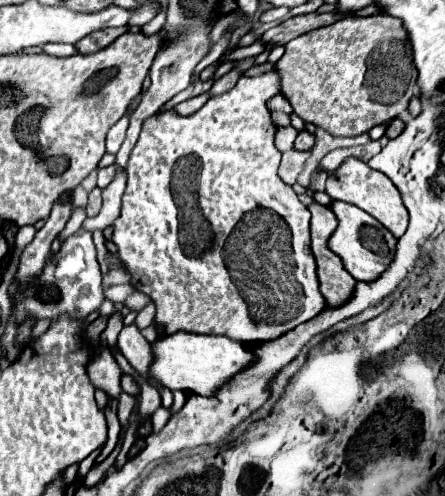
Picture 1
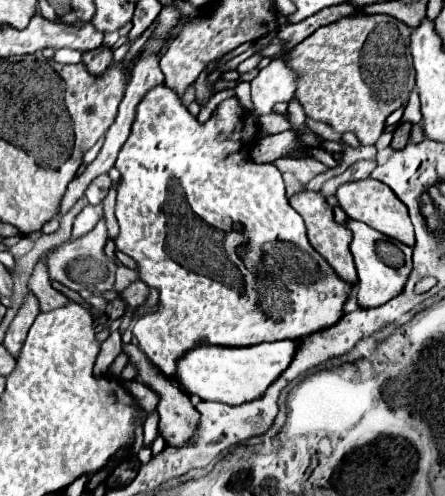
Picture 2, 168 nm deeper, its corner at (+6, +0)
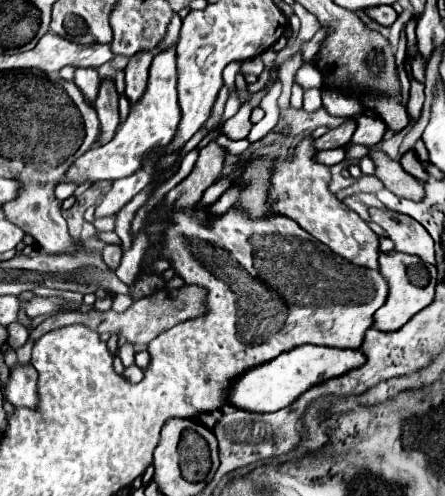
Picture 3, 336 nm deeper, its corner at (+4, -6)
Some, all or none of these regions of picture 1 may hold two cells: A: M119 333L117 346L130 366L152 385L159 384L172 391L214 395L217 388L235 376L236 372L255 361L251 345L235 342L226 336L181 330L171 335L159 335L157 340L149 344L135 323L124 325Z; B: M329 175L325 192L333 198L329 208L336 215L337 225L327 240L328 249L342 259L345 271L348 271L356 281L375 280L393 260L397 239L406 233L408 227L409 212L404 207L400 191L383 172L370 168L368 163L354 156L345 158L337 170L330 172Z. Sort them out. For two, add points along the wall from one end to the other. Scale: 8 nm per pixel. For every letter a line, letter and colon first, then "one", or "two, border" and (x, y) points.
A: two, border (150, 344), (152, 355), (151, 362), (147, 367), (147, 379)
B: two, border (333, 200), (347, 201), (367, 211), (396, 239)

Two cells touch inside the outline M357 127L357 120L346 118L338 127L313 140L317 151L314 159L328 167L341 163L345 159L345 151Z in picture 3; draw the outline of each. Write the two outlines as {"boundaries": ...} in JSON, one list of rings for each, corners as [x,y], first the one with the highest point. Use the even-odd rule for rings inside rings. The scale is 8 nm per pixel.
{"boundaries":[[[[346,118],[338,127],[330,129],[330,131],[326,132],[323,136],[313,140],[314,148],[316,151],[319,151],[331,148],[336,149],[338,147],[348,147],[357,127],[357,120],[354,118]]],[[[338,147],[336,149],[331,148],[328,150],[317,150],[314,159],[316,159],[318,163],[330,167],[341,163],[341,161],[345,159],[346,149],[347,147]]]]}

